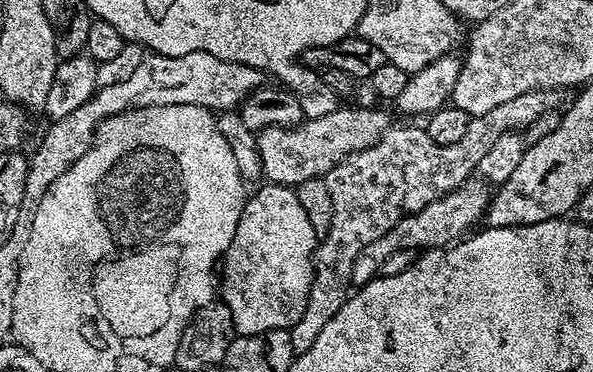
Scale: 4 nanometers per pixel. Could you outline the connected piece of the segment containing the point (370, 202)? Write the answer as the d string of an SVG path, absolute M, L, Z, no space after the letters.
M560 89L525 92L517 96L515 100L509 100L492 109L491 112L470 117L466 134L456 144L435 144L435 140L431 140L431 136L427 136L427 132L420 125L401 126L398 130L397 127L391 128L375 144L371 144L371 148L363 148L347 156L339 164L335 164L335 168L331 168L331 172L327 172L324 177L327 192L331 192L331 205L335 211L331 216L331 228L327 236L320 239L315 251L317 263L313 283L305 295L303 312L297 315L296 322L292 323L289 330L294 355L307 352L307 348L315 344L319 332L323 332L323 327L335 316L335 312L343 308L343 304L351 293L353 261L355 256L359 256L359 252L363 252L363 248L367 248L367 244L379 240L383 232L391 232L391 228L395 228L395 224L399 224L401 218L419 212L419 208L427 208L431 200L439 200L447 192L459 188L459 184L474 177L479 160L490 151L492 144L498 140L499 136L513 131L521 132L532 127L532 122L539 121L548 110L560 111L563 106L561 96L563 94Z

